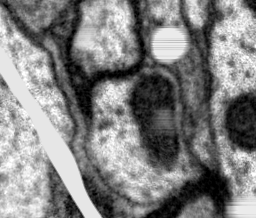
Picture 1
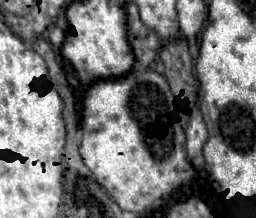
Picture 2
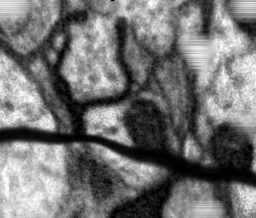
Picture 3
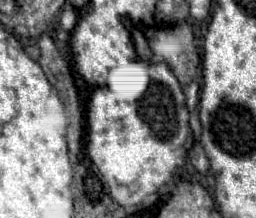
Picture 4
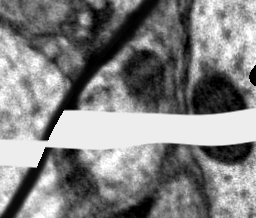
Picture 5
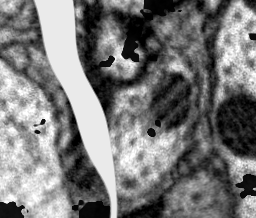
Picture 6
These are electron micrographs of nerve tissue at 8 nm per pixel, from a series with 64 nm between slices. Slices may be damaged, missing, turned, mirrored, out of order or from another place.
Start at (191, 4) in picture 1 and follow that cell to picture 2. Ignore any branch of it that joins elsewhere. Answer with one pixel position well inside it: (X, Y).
(192, 12)

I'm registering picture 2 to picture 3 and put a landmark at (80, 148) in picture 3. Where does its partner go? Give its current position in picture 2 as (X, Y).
(77, 160)

